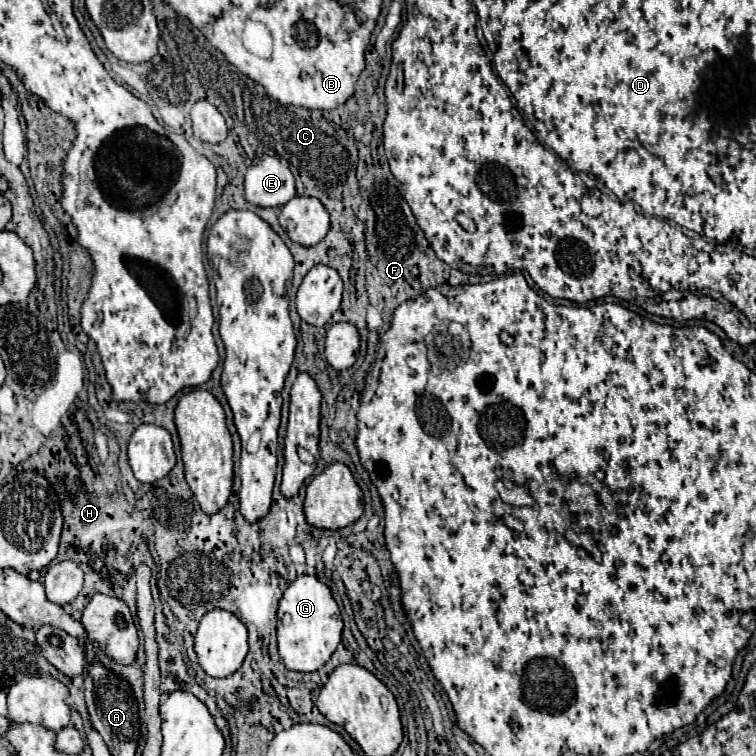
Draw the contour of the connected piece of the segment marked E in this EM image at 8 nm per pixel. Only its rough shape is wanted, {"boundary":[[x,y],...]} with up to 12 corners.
{"boundary":[[263,155],[245,173],[245,199],[281,207],[295,179],[277,157]]}

